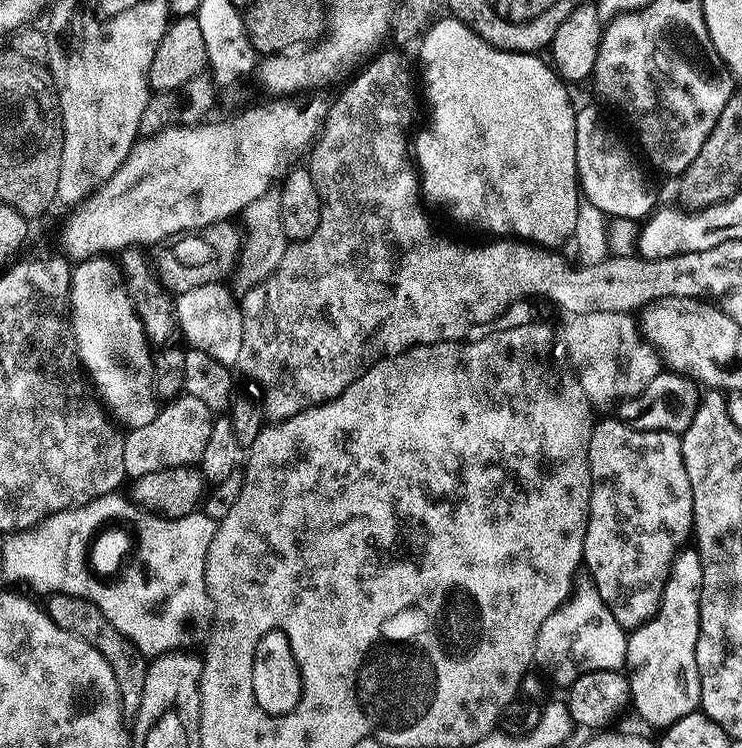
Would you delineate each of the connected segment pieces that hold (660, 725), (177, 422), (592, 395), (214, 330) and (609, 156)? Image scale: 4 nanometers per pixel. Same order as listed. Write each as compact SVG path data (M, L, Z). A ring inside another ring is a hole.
M695 547L677 552L660 608L641 628L628 632L626 675L630 704L656 730L670 727L678 718L700 707L700 679L696 661L696 643L700 629L700 595L702 594L702 562Z
M181 394L157 411L154 422L131 429L124 437L124 474L135 478L154 474L167 468L186 468L199 465L206 442L210 442L210 430L214 414L198 398Z
M595 312L594 314L582 314L572 316L569 324L564 328L564 352L568 355L570 363L576 367L578 383L586 398L594 406L600 404L612 404L623 396L632 398L662 371L662 361L656 352L647 344L647 341L638 335L638 324L627 312Z
M223 283L207 284L206 286L194 286L194 290L186 290L175 297L176 322L179 335L185 336L191 347L210 354L218 362L229 366L235 366L238 362L238 354L242 351L242 314L237 297Z
M581 107L576 114L574 130L574 150L576 151L576 173L580 179L580 190L588 200L608 218L618 218L625 222L643 221L652 215L658 201L650 189L644 185L644 172L632 161L632 156L604 129L600 116L592 108Z

